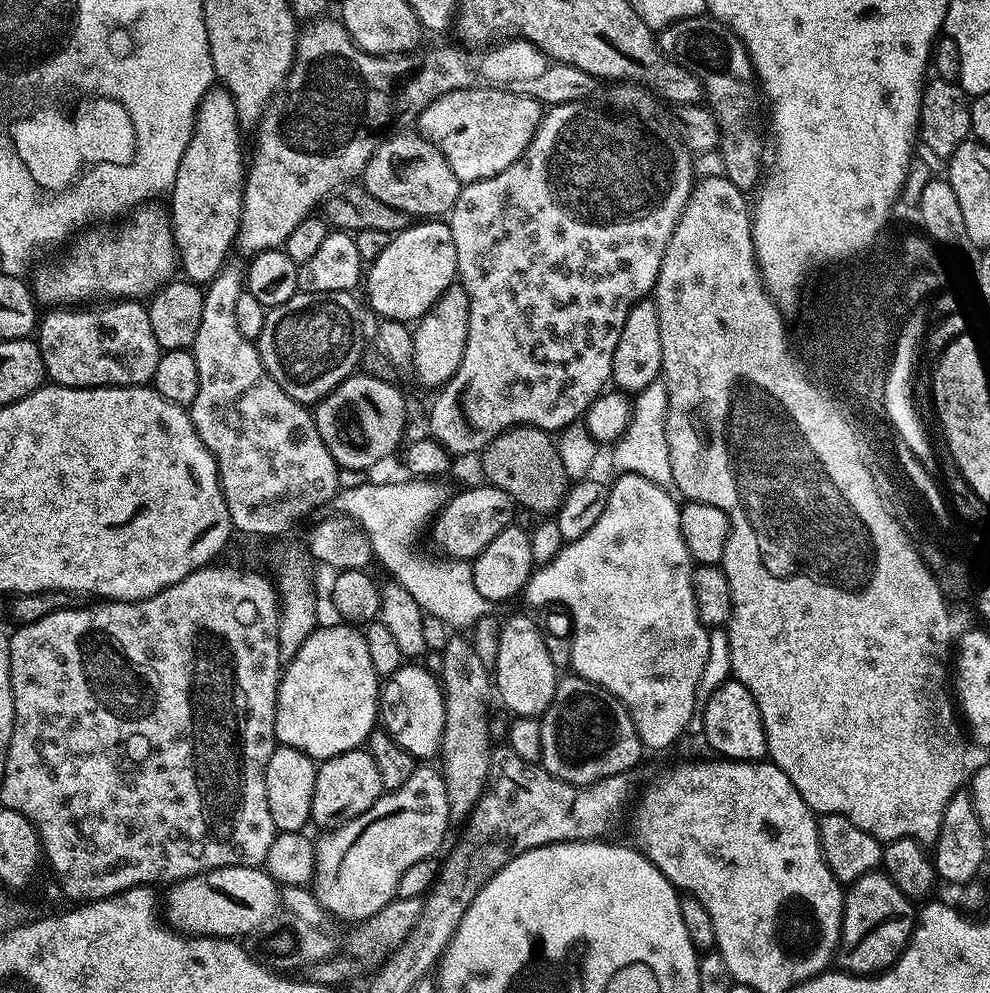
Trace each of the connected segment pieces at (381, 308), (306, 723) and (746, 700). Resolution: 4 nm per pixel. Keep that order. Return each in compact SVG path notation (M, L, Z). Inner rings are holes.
M428 218L423 222L413 223L406 230L395 233L389 239L386 250L378 254L378 258L371 261L366 272L366 288L368 284L368 304L378 316L387 320L400 320L403 322L415 322L425 316L438 302L450 285L457 283L456 267L458 266L458 254L454 250L454 234L447 223L436 218Z
M335 622L329 628L324 626L317 627L316 631L310 633L306 638L306 642L302 642L302 646L298 650L298 654L294 654L294 658L287 661L286 667L283 669L280 677L280 689L276 695L276 738L283 747L293 748L294 750L302 750L311 756L313 760L319 762L328 760L331 756L337 756L343 752L351 752L359 749L361 745L367 741L372 735L378 724L378 701L382 691L381 681L376 675L374 666L370 663L370 654L366 650L366 638L363 631L359 627L345 624L343 622Z
M728 678L723 682L717 683L711 689L710 695L712 697L705 704L703 701L702 712L704 708L704 736L708 739L709 746L716 751L713 753L719 754L721 757L729 760L742 760L745 762L763 761L768 755L768 743L766 742L766 734L764 733L762 714L754 702L750 690L746 690L746 686L742 686L742 682L738 682L734 678Z

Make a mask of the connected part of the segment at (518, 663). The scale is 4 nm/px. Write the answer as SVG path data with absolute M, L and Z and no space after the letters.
M512 616L500 628L500 641L496 644L494 688L500 691L500 700L512 711L513 717L543 717L554 698L558 673L552 656L548 653L549 641L528 616Z

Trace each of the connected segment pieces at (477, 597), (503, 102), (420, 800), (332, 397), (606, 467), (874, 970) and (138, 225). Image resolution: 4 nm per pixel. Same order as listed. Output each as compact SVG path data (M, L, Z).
M405 478L406 480L392 480L389 484L356 484L353 488L341 487L337 491L334 501L334 508L337 513L353 521L369 538L372 547L373 557L389 572L391 579L395 583L403 586L406 591L418 602L418 606L424 611L425 616L442 618L442 622L448 624L452 630L468 630L472 628L490 608L490 602L474 590L474 574L471 563L467 560L455 558L443 558L439 560L436 556L427 556L420 552L420 535L424 532L424 527L431 525L435 521L439 511L446 503L444 488L432 478Z
M495 86L456 89L419 113L421 133L440 150L462 184L485 180L513 164L528 148L544 108L537 98Z
M418 766L402 786L385 791L358 818L348 820L336 828L325 831L321 840L315 841L315 875L314 891L316 901L328 911L329 916L337 921L352 920L359 922L368 920L382 906L397 899L399 882L414 862L422 862L437 855L438 850L444 844L448 836L448 824L450 825L450 806L446 794L446 782L439 771L432 766Z
M353 374L315 405L318 434L341 469L360 472L380 464L402 444L407 407L404 396L380 376Z
M657 379L650 386L644 387L640 393L635 395L630 408L628 424L624 431L618 439L611 443L605 443L597 449L587 477L592 481L611 485L612 481L619 476L624 476L626 473L636 473L640 477L646 478L647 481L654 482L659 488L675 493L676 483L670 471L669 447L666 446L664 428L665 414L668 411L668 391L664 382Z
M883 870L866 873L850 885L844 897L835 963L849 974L879 974L891 968L908 945L917 919L918 912L913 901L894 886Z
M148 202L143 206L137 207L135 211L131 213L133 215L129 218L125 224L120 224L117 228L94 228L96 226L89 227L87 230L81 231L79 235L75 237L76 241L65 250L61 256L56 256L53 260L48 260L36 273L33 271L31 273L32 280L30 279L30 287L34 293L35 299L39 301L41 305L44 306L80 306L83 300L96 300L99 296L108 296L104 298L111 298L113 301L119 302L125 298L148 298L156 293L159 288L163 288L169 280L173 279L174 273L172 271L177 271L178 268L178 251L176 246L176 236L172 233L172 221L170 219L169 213L164 212L159 208L158 203Z

